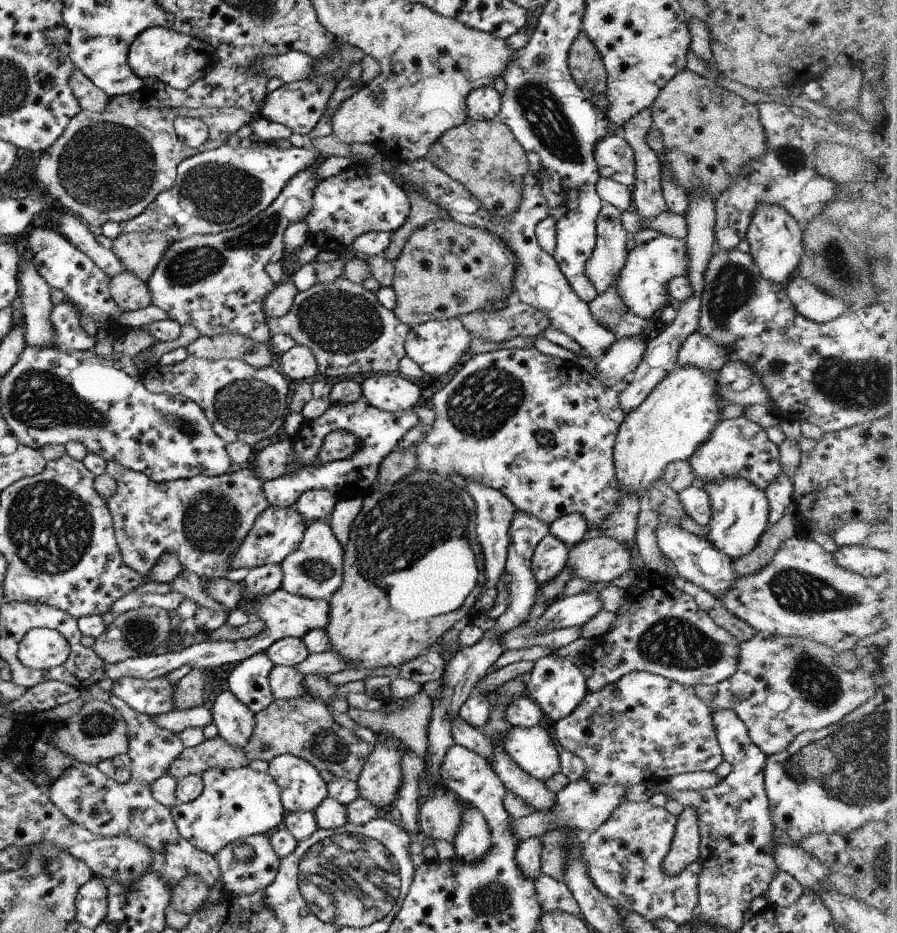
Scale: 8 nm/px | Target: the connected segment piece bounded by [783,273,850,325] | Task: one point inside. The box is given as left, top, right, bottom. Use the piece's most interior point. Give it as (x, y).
(809, 302)

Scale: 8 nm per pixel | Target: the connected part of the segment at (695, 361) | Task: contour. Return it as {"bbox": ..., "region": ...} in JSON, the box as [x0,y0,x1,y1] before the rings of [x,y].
{"bbox":[676,332,729,371],"region":[[[693,332],[679,344],[676,365],[696,366],[700,371],[719,371],[728,361],[729,348],[715,344],[713,340],[699,332]]]}

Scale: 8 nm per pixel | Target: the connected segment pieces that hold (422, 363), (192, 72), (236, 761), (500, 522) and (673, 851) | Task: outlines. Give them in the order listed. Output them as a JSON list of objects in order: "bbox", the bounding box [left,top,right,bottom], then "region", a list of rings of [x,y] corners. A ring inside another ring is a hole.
[{"bbox":[405,317,472,378],"region":[[[457,317],[444,320],[429,320],[410,328],[405,336],[405,355],[414,364],[419,366],[421,372],[431,378],[438,378],[447,373],[459,362],[459,358],[469,352],[472,336],[462,326]]]},{"bbox":[126,27,221,91],"region":[[[164,27],[145,29],[129,45],[128,53],[126,64],[139,79],[155,78],[162,86],[179,91],[202,79],[213,69],[216,60],[221,59],[221,53],[207,42]]]},{"bbox":[166,736,248,782],"region":[[[215,736],[204,738],[197,746],[184,747],[169,764],[166,774],[177,782],[185,776],[199,775],[207,768],[242,768],[248,763],[241,748],[229,746],[221,736]]]},{"bbox":[464,480,515,591],"region":[[[465,480],[465,484],[464,489],[473,500],[476,515],[475,534],[483,554],[484,580],[481,590],[484,591],[485,589],[496,587],[499,576],[504,573],[507,544],[509,543],[509,526],[515,509],[513,504],[509,500],[506,500],[505,496],[501,495],[501,492],[489,488],[485,484],[479,484],[479,482],[471,482],[471,480]]]},{"bbox":[661,806,699,876],"region":[[[693,806],[682,808],[676,817],[675,832],[669,848],[661,862],[661,870],[667,876],[677,876],[685,866],[699,861],[699,822]]]}]

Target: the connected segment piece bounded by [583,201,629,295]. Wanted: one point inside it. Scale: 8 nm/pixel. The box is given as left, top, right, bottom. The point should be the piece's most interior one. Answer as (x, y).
(610, 251)

